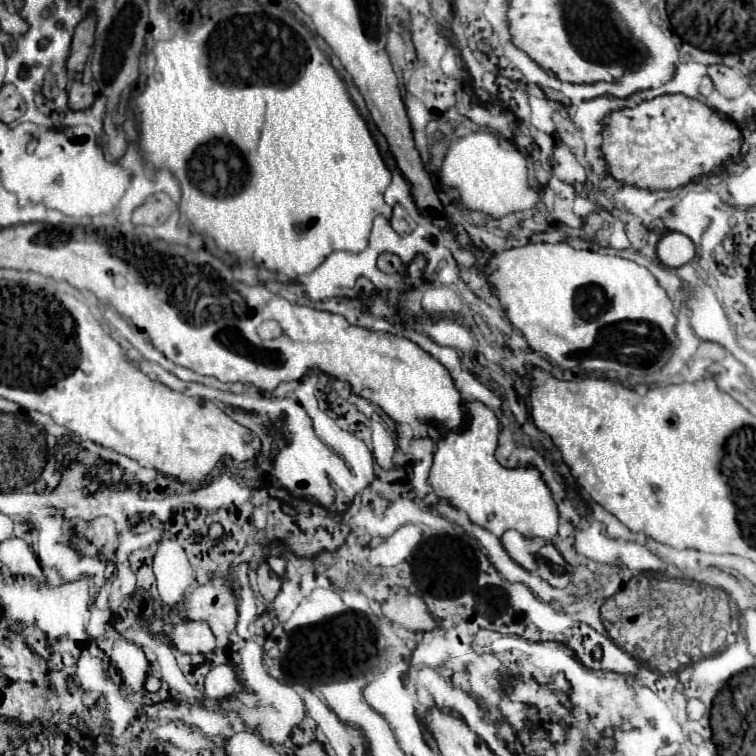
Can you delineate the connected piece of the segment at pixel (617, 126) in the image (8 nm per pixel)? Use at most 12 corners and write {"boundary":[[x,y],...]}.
{"boundary":[[661,95],[603,121],[607,173],[675,189],[739,155],[725,115]]}

